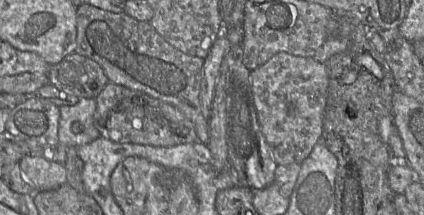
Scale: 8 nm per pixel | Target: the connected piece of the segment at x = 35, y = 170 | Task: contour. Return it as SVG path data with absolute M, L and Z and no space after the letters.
M25 155L19 161L22 174L36 191L46 191L67 184L64 164L41 155Z

